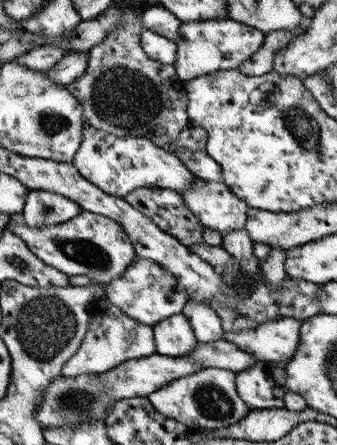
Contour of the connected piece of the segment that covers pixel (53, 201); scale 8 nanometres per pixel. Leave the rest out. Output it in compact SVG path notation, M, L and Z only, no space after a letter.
M29 190L21 209L26 227L32 229L52 227L54 224L72 219L72 216L80 212L80 206L75 201L44 190Z

